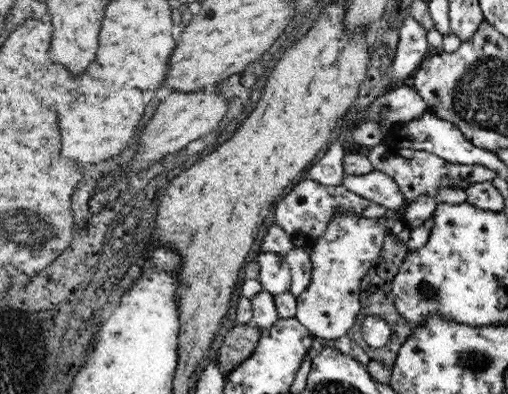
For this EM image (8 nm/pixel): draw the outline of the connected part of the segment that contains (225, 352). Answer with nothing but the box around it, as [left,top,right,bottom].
[217,323,262,375]

